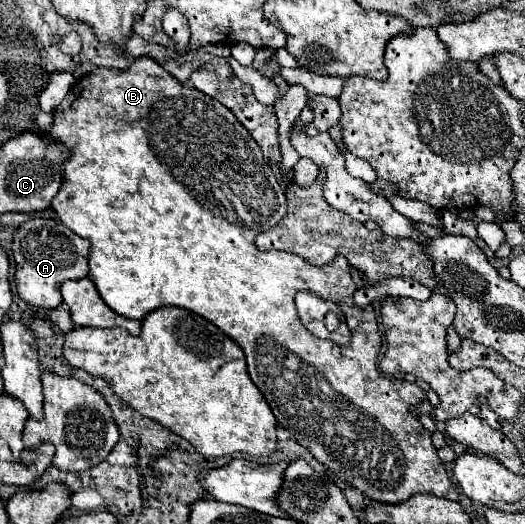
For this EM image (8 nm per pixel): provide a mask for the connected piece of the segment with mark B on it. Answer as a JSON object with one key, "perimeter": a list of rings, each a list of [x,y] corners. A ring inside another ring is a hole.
{"perimeter":[[[139,57],[125,71],[97,67],[93,73],[85,75],[83,79],[79,79],[73,85],[73,89],[67,93],[67,97],[61,101],[57,111],[53,113],[53,125],[47,131],[47,135],[55,143],[61,143],[61,145],[65,145],[69,149],[69,157],[63,159],[63,183],[61,183],[59,193],[51,201],[51,207],[53,207],[53,211],[57,213],[59,221],[65,227],[75,231],[79,237],[91,241],[89,275],[91,275],[99,295],[103,297],[103,301],[113,311],[117,311],[119,315],[129,317],[129,319],[143,319],[149,311],[153,311],[157,307],[175,305],[175,307],[183,307],[183,309],[195,311],[197,315],[203,315],[207,321],[215,323],[223,333],[227,333],[245,351],[249,377],[253,379],[253,383],[259,387],[259,391],[267,399],[267,403],[269,403],[273,415],[277,417],[279,425],[287,427],[293,433],[293,437],[315,455],[315,459],[319,459],[329,469],[339,473],[347,481],[347,485],[353,485],[365,497],[375,499],[379,503],[381,501],[383,503],[401,503],[401,501],[405,501],[407,497],[411,497],[415,493],[431,493],[431,495],[437,495],[437,497],[445,497],[445,499],[457,501],[457,489],[453,487],[451,479],[447,477],[443,461],[437,457],[437,449],[431,443],[431,433],[421,427],[417,415],[409,413],[409,407],[421,403],[421,399],[425,397],[423,391],[415,383],[393,381],[393,379],[383,377],[379,373],[377,358],[382,346],[381,334],[378,333],[379,325],[377,325],[375,311],[373,311],[371,305],[365,307],[365,309],[359,309],[359,307],[355,309],[355,305],[353,305],[353,291],[357,287],[351,281],[351,273],[349,273],[351,265],[347,263],[347,259],[345,257],[335,257],[333,261],[329,261],[323,267],[313,267],[309,261],[301,259],[299,255],[281,253],[281,251],[259,251],[255,247],[255,237],[261,231],[275,227],[275,223],[281,221],[287,215],[285,189],[279,185],[279,179],[275,177],[271,165],[263,157],[261,147],[255,143],[255,139],[245,131],[245,127],[237,121],[237,117],[225,105],[221,105],[219,101],[203,95],[197,89],[187,89],[171,73],[167,73],[157,61],[153,61],[149,57]],[[301,289],[311,289],[317,295],[321,295],[323,299],[331,299],[331,301],[339,303],[341,311],[345,313],[349,329],[351,331],[359,331],[359,333],[353,333],[353,341],[351,341],[349,347],[339,347],[339,345],[335,345],[331,341],[319,339],[319,337],[311,335],[301,325],[301,321],[297,317],[295,303],[293,303],[295,291],[301,291]]]}

